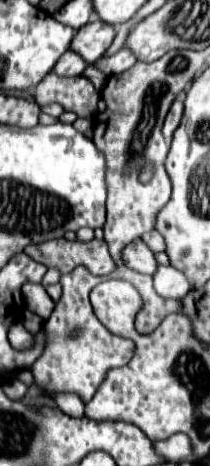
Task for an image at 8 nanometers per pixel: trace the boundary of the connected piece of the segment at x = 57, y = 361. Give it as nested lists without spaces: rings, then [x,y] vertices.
[[[77,269],[61,277],[63,295],[55,303],[49,321],[45,321],[49,341],[43,355],[33,363],[35,385],[49,399],[53,399],[57,393],[75,393],[81,397],[83,403],[87,403],[95,395],[107,371],[113,367],[123,367],[133,357],[133,341],[113,335],[93,313],[89,293],[101,281],[103,277],[77,275]]]

